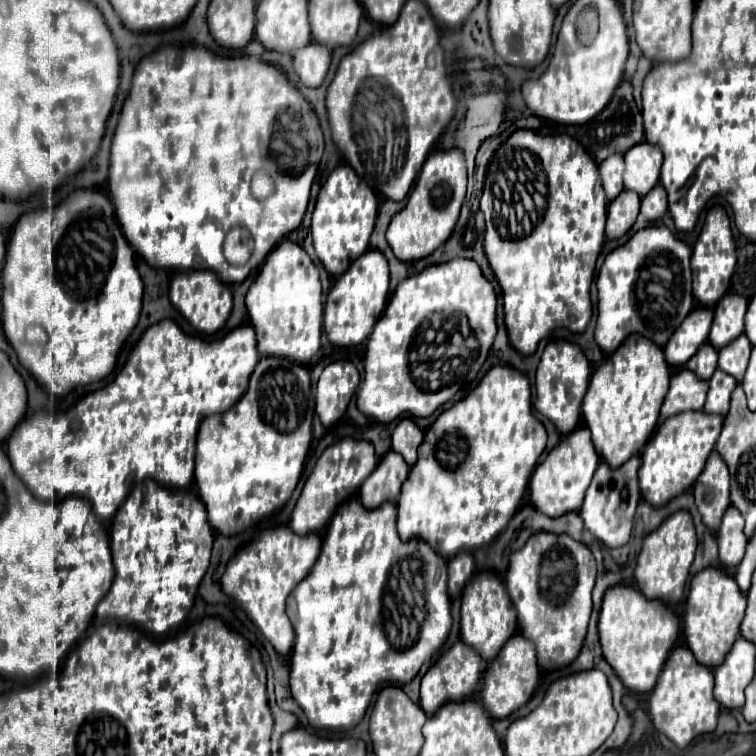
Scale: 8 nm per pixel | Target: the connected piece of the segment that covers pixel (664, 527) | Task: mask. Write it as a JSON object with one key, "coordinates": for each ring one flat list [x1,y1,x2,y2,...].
{"coordinates":[[689,511,673,513,643,541,641,553,637,557,637,567,635,567,637,589,647,599,661,599,667,605,679,603,683,597,683,589,687,583,687,575,693,563,695,551,697,551,697,533]]}

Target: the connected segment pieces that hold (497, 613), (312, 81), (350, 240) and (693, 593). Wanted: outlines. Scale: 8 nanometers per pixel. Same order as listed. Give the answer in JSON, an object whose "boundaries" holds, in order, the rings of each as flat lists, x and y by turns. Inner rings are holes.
{"boundaries":[[[477,573,471,583,467,583,461,599,461,639,469,647,473,647,485,661,491,661,515,631,517,615,505,585,495,573]],[[311,41,307,47,303,47,303,51,297,51,293,55,293,61,295,61,295,71,299,79,307,87,317,87,323,83,329,71,331,53,327,47,319,47,319,43]],[[341,163,339,167,335,167,329,173,327,181,321,185,311,219,315,253,331,275,345,273,349,263,369,249,369,235,375,225,375,217,377,217,375,193,363,183,363,179,355,175,349,163]],[[707,567,699,571,691,585,689,585,689,597,687,597,687,611,683,617,683,633,687,639,689,649,693,651,695,659,705,667,717,667,723,663,725,655,733,647,739,625,745,615,747,599,739,591,739,585,731,575,727,575,723,569]]]}

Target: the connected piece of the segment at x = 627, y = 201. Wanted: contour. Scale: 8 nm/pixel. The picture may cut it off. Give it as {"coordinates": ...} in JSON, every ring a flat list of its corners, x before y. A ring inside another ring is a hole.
{"coordinates":[[621,191,607,209,607,237,623,237,637,219,639,213,639,195,635,191]]}

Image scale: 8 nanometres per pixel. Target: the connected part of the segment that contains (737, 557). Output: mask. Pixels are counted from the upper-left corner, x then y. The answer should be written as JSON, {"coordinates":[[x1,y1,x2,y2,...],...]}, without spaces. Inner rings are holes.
{"coordinates":[[727,507,721,527,717,531,719,543,719,559,725,567,737,567,745,555,747,537,743,535,743,515,735,511,735,507]]}

